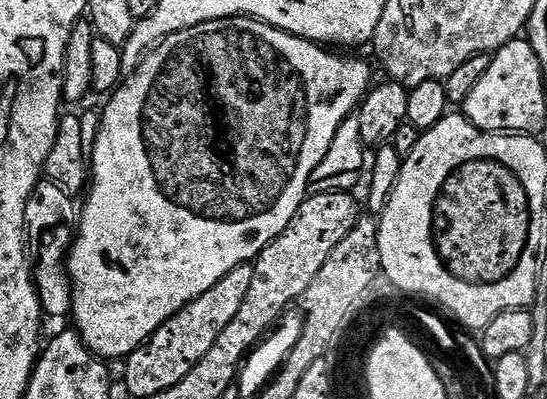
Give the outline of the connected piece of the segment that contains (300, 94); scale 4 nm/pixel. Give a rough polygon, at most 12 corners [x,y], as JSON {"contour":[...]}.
{"contour":[[254,17],[107,98],[68,254],[101,359],[286,231],[364,61]]}

